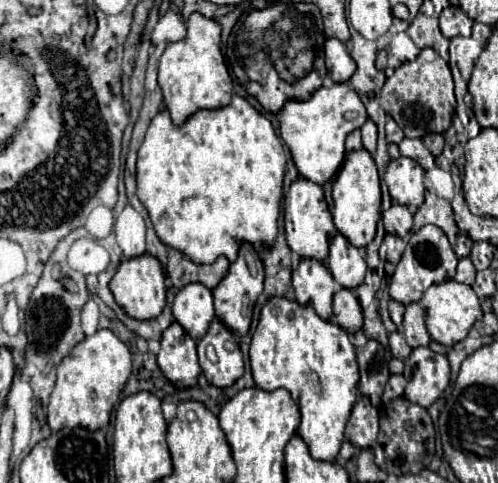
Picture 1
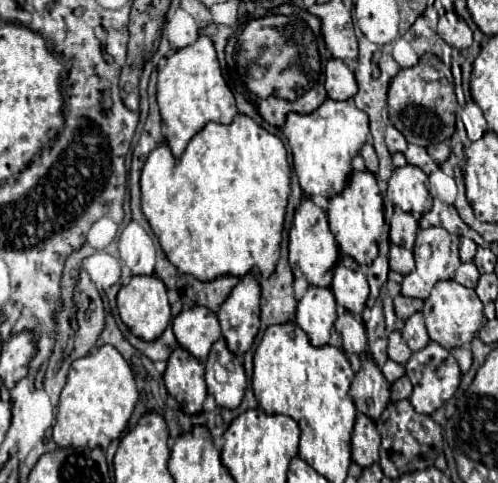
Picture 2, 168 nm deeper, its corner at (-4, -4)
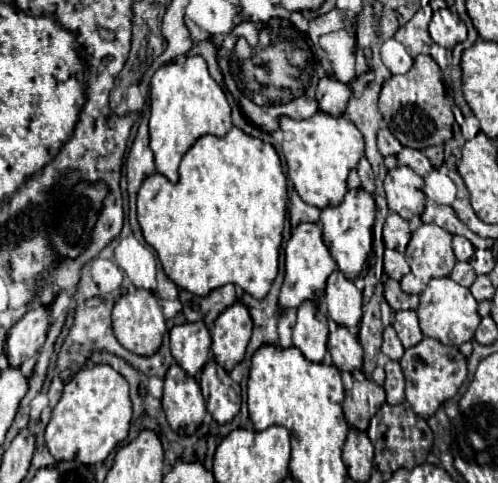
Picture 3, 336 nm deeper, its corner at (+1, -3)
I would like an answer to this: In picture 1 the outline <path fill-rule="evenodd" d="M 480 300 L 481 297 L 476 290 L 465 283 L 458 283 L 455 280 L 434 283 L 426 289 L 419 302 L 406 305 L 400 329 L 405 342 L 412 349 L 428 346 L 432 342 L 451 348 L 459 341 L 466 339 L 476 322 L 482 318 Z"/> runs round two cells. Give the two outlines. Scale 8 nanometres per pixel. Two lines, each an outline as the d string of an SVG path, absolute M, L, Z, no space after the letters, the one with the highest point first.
M455 280L434 283L429 289L426 289L418 303L424 307L425 323L432 342L451 348L459 341L466 339L476 322L482 318L480 300L481 297L472 286L458 283Z
M418 302L406 305L402 328L400 330L403 338L405 338L405 342L412 349L428 346L432 343L431 336L429 336L429 332L427 331L425 317L424 307L421 307Z

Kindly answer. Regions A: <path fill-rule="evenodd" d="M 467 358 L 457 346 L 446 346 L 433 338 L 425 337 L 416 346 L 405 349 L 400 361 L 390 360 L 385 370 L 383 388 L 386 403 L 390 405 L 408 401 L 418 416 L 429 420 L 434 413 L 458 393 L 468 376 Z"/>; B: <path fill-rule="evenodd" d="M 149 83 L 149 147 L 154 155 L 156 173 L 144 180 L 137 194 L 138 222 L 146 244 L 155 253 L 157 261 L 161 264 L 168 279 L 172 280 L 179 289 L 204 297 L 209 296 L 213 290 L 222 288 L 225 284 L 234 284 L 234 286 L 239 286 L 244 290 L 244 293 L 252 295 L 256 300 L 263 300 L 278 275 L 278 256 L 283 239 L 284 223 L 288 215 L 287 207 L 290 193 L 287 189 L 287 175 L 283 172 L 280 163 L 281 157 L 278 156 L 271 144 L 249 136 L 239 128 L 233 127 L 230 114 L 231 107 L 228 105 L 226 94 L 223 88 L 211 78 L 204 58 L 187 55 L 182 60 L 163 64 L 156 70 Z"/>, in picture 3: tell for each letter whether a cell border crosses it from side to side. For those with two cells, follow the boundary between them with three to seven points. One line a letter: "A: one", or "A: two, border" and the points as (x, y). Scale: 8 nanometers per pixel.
A: two, border (400, 361), (400, 367), (404, 376), (405, 400)
B: two, border (232, 126), (223, 136), (202, 135), (179, 161), (178, 179), (175, 183), (156, 173)

